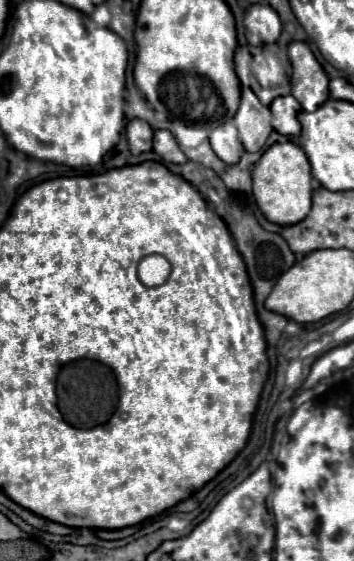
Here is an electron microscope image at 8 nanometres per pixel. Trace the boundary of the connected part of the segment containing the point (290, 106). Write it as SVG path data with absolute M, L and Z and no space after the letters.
M278 97L272 101L270 111L272 111L272 127L280 133L280 135L288 135L288 137L296 137L300 135L300 123L298 123L298 113L300 113L300 103L292 97Z

